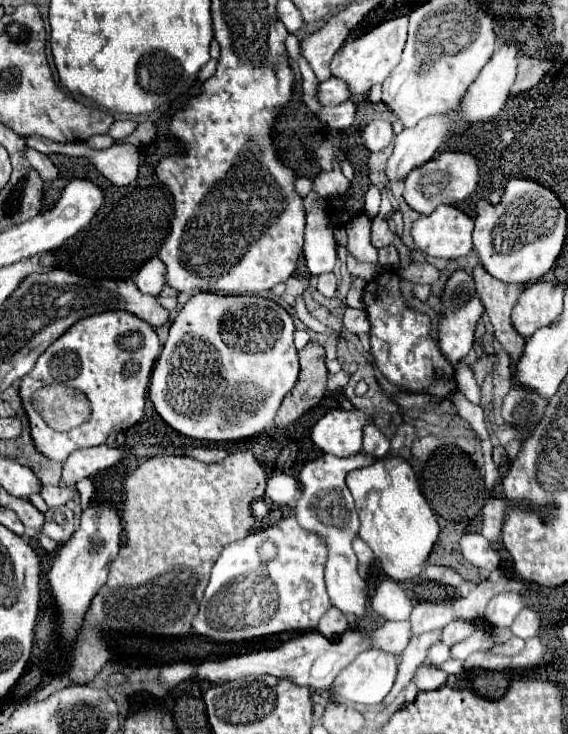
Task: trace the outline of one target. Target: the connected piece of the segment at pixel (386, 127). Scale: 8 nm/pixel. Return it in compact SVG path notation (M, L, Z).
M370 121L362 129L362 145L375 153L389 146L394 139L394 130L388 121Z

